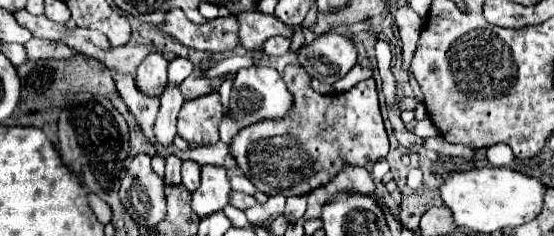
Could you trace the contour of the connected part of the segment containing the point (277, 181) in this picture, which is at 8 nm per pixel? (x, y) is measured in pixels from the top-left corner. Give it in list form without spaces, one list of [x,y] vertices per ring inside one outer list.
[[[287,65],[283,77],[295,97],[295,109],[289,119],[249,125],[231,143],[231,155],[239,169],[259,191],[285,197],[307,195],[335,179],[345,163],[357,167],[385,159],[389,139],[379,111],[375,79],[359,81],[345,93],[319,95],[311,91],[311,77],[303,67]]]

